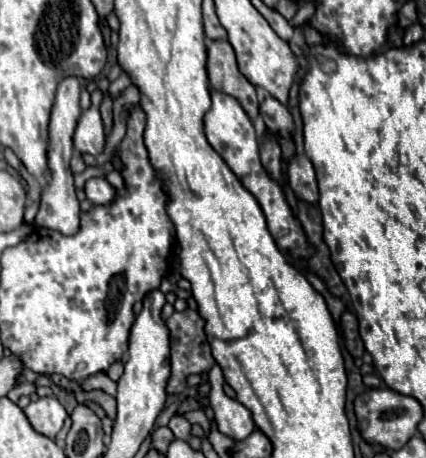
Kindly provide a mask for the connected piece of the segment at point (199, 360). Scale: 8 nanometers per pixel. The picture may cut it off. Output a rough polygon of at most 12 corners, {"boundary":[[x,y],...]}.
{"boundary":[[185,309],[167,319],[171,377],[167,395],[181,395],[191,373],[215,365],[203,319]]}

